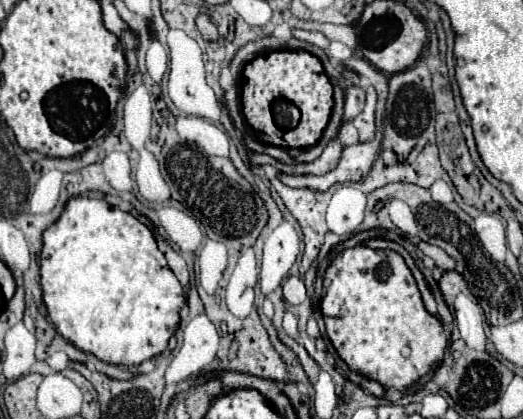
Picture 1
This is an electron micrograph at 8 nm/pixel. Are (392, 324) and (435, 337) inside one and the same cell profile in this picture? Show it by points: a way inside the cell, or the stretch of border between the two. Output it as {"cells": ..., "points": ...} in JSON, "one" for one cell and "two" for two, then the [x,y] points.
{"cells":"one","points":[[414,337]]}

